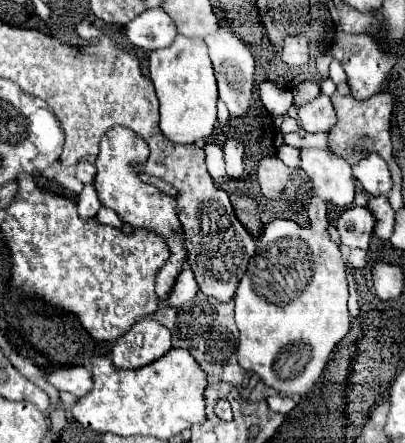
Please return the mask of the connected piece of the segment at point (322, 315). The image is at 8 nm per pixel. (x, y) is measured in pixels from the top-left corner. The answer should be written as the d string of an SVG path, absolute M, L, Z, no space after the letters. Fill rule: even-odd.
M300 147L300 169L308 175L312 183L311 198L308 201L310 225L300 227L288 219L274 219L264 229L258 239L256 253L236 289L234 297L234 317L240 337L238 337L238 365L246 371L256 373L268 387L276 389L282 395L306 395L320 373L324 371L334 347L350 331L348 319L348 281L346 269L338 245L328 237L328 219L326 205L332 202L337 206L350 206L355 196L354 175L352 167L336 157L328 149Z

